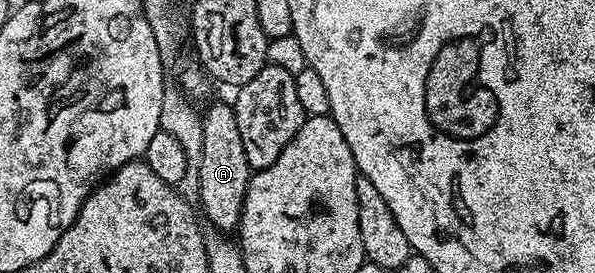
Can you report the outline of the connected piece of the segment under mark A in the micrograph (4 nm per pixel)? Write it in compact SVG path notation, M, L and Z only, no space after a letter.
M228 100L217 101L209 110L204 110L203 123L203 151L199 159L199 209L204 220L212 228L226 234L232 234L241 224L241 212L245 202L245 192L249 186L251 170L247 163L247 155L243 151L243 138L239 135L239 119L235 119L235 111Z

